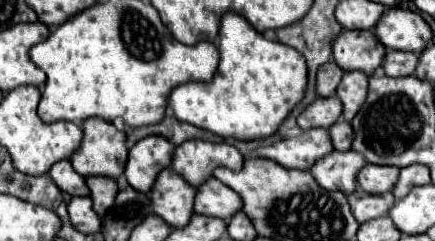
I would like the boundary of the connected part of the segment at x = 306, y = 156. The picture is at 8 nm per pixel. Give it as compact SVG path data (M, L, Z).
M311 128L311 130L305 130L301 136L285 138L273 146L259 148L257 156L275 160L285 168L309 170L319 158L331 154L333 150L335 148L325 128Z

